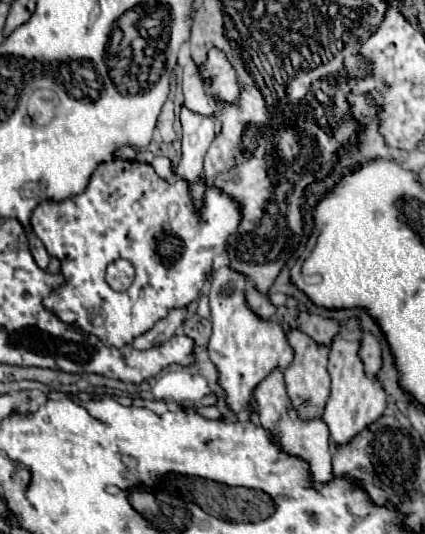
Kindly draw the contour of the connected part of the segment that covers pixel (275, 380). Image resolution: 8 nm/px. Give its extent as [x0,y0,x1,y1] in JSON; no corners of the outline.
[252,370,332,482]

